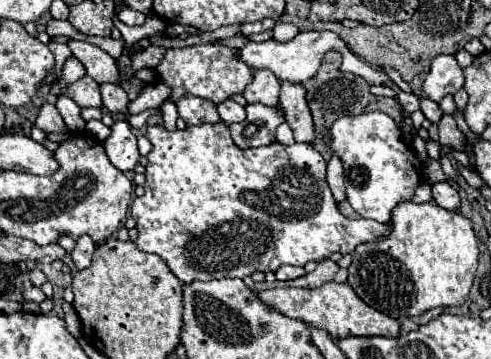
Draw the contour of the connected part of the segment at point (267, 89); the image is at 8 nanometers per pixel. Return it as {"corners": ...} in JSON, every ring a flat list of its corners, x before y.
{"corners":[[268,69,254,71,254,81,242,93,248,103,262,103,268,107,278,107,280,81]]}

